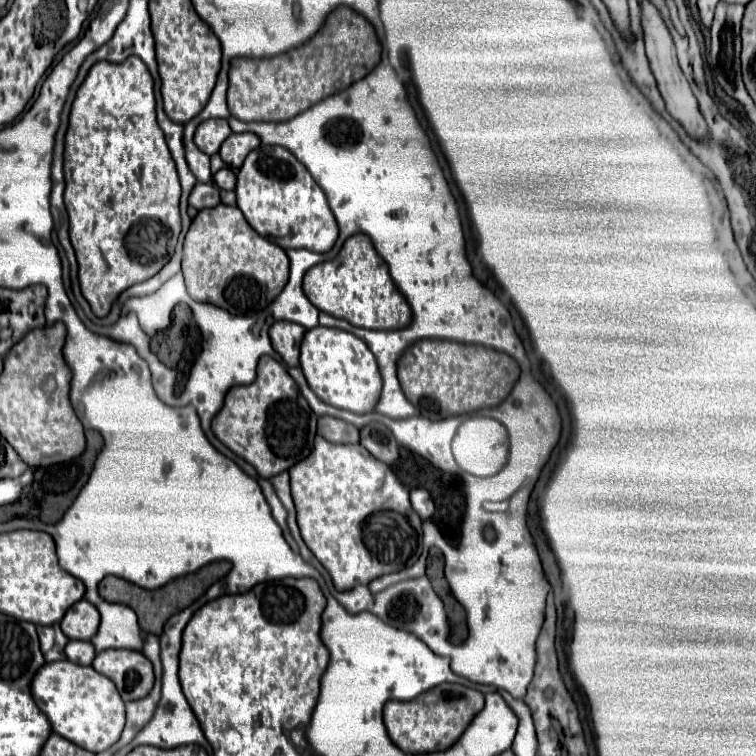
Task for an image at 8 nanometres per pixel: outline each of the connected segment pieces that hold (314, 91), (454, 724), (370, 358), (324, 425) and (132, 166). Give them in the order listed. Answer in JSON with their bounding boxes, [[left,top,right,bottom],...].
[[228,7,380,121],[384,683,484,753],[300,325,382,413],[318,417,358,443],[64,57,180,317]]

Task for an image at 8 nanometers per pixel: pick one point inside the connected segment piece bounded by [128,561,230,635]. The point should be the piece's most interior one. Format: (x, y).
(153, 608)

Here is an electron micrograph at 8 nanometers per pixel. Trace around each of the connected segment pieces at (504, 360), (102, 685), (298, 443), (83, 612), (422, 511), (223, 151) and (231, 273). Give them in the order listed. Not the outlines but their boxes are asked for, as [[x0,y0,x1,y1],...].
[[398,339,520,421],[30,659,124,753],[212,355,316,479],[60,599,100,641],[410,489,434,519],[218,133,260,169],[182,205,288,315]]

